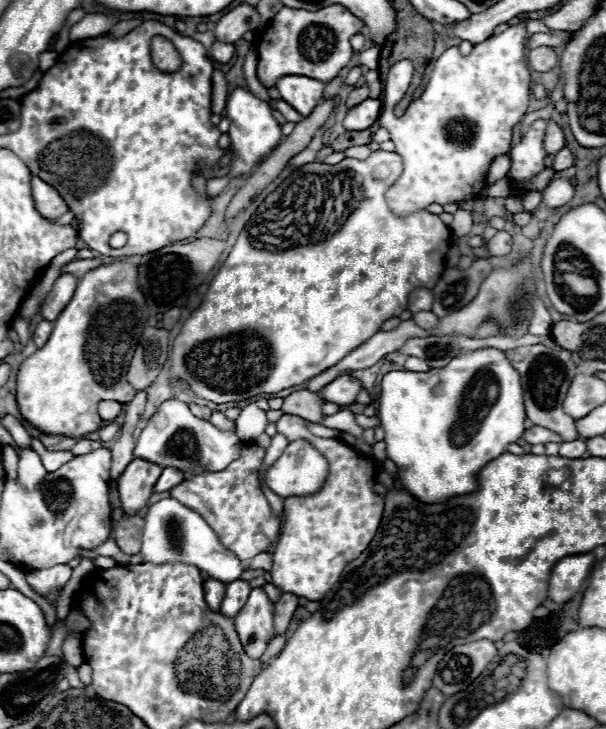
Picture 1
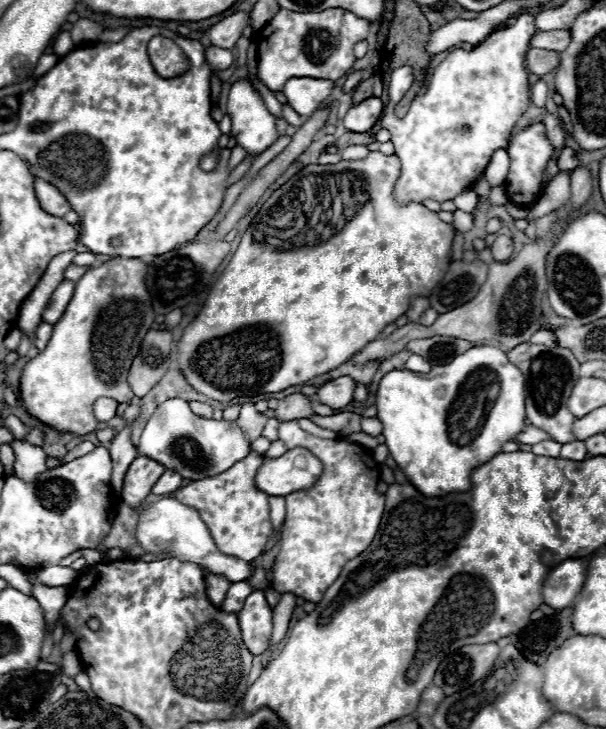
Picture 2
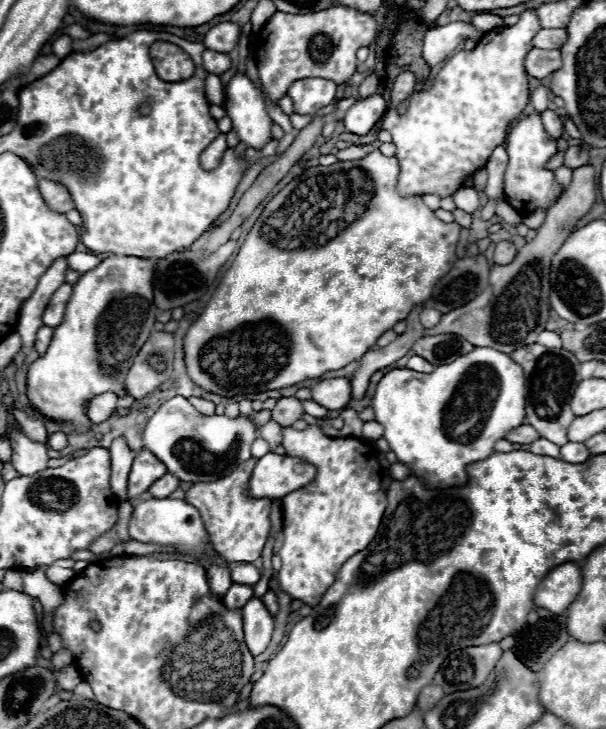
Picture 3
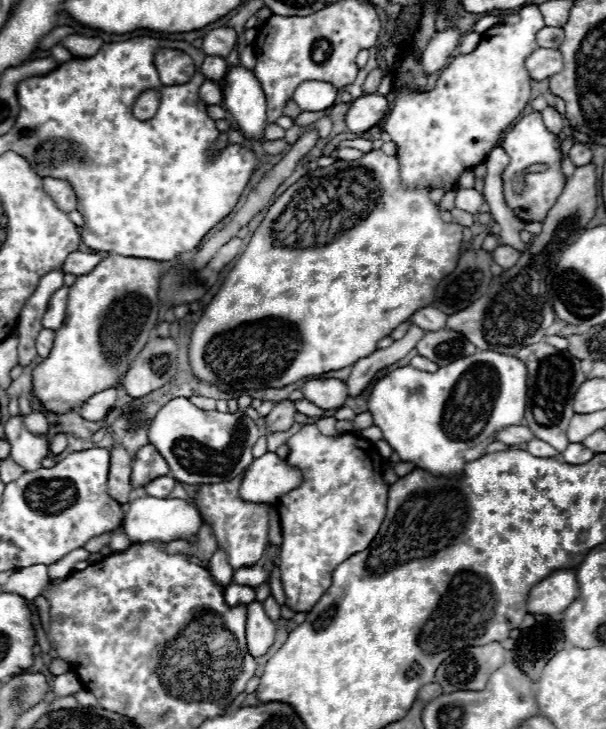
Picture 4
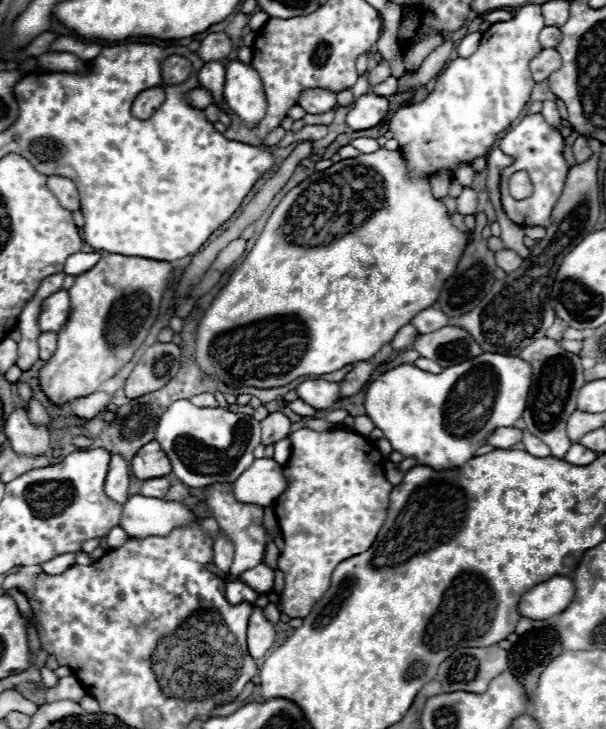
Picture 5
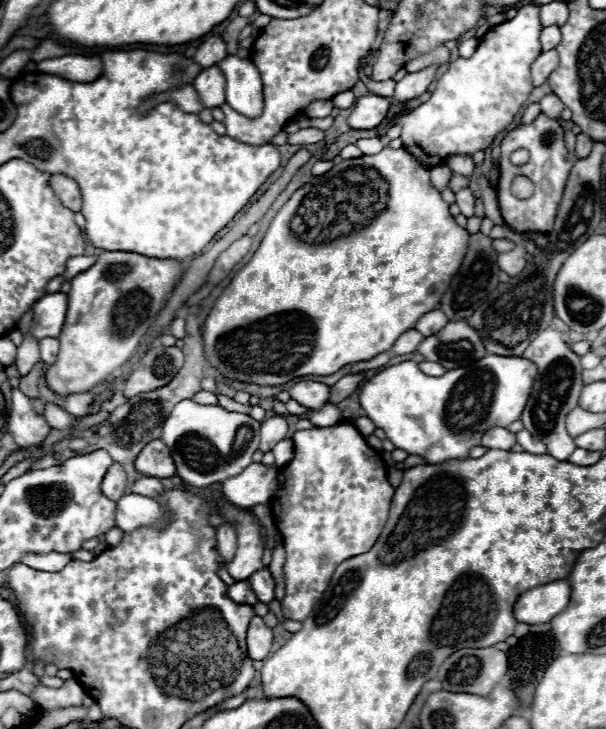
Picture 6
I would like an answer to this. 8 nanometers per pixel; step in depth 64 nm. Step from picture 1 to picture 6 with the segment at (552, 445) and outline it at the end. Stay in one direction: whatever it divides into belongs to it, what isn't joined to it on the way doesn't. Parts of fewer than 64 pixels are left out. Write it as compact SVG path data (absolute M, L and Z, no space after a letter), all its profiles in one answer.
M520 430L520 434L516 434L516 436L518 436L520 446L522 446L526 452L532 452L532 454L546 454L546 446L544 446L538 438L534 438L528 430Z

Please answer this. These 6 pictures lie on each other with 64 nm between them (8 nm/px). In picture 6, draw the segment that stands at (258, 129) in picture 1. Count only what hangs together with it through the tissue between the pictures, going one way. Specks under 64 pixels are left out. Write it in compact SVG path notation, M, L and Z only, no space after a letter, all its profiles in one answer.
M228 54L218 62L226 82L226 102L238 114L256 118L264 108L262 78L258 68L248 58Z

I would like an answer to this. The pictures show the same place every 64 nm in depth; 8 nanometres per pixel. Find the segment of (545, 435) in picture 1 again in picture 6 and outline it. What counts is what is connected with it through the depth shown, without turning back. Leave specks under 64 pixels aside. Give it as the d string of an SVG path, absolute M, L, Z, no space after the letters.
M490 428L484 432L480 446L484 448L498 448L498 450L510 450L516 444L516 436L512 432L508 432L506 428Z

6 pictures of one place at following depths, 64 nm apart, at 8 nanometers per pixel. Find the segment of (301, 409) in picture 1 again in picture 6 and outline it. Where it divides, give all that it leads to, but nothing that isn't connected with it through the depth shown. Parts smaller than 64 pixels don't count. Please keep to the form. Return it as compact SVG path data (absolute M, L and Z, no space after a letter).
M274 416L264 422L262 432L260 432L260 452L270 452L280 440L284 440L288 434L288 422L282 416Z

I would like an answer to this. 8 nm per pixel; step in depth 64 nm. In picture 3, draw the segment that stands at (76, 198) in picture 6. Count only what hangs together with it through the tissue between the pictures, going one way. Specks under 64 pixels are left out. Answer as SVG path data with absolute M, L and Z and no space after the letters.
M40 178L38 180L38 188L40 188L40 194L42 198L50 204L50 208L54 208L56 212L68 212L74 208L74 202L72 202L72 196L70 192L66 190L66 186L54 182L54 180L48 180L48 178Z

